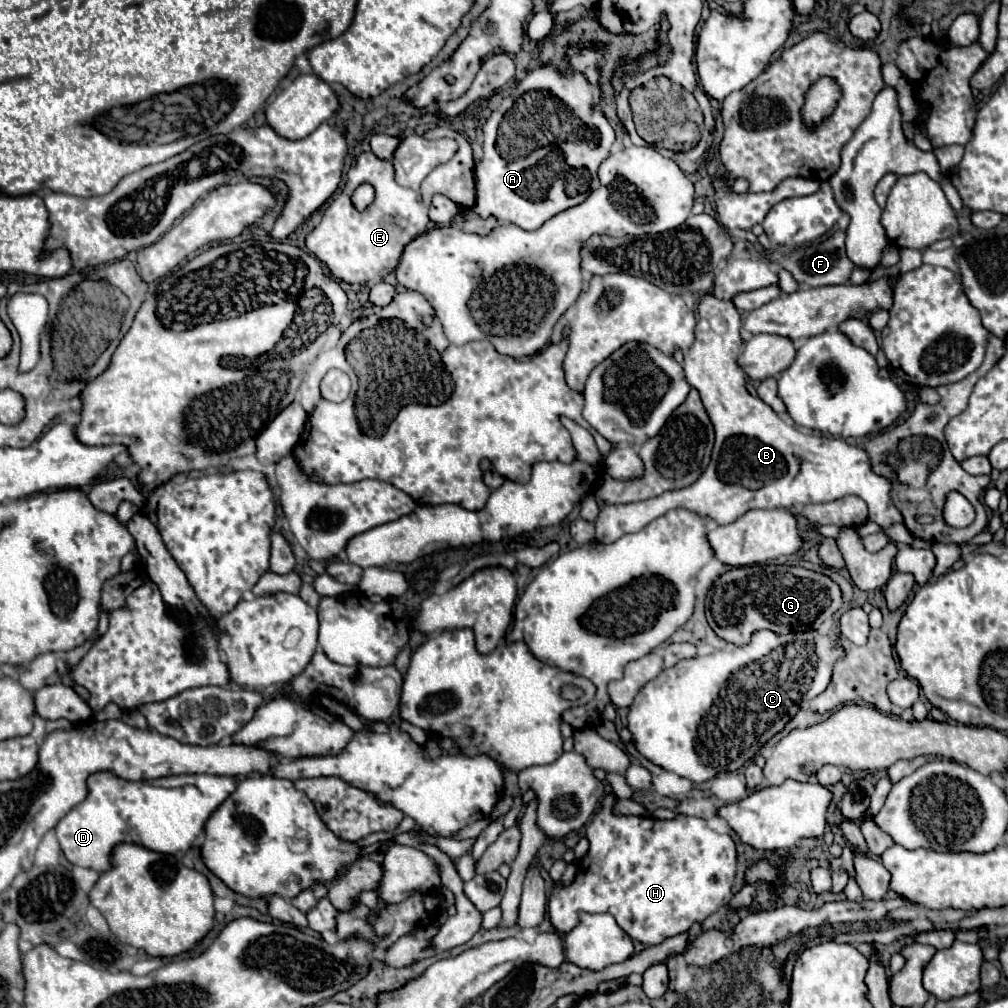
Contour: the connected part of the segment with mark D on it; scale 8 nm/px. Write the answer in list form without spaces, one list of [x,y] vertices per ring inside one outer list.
[[[110,771],[92,773],[86,781],[88,795],[54,827],[56,839],[72,865],[94,871],[110,869],[112,847],[118,843],[136,843],[146,849],[182,859],[208,817],[236,789],[234,777],[220,775],[184,775],[182,787],[156,787],[148,781],[126,781]]]

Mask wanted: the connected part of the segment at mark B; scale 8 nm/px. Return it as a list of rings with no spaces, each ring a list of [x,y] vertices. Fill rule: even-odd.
[[[710,293],[700,299],[698,315],[696,341],[684,355],[682,367],[686,381],[700,391],[708,417],[716,427],[712,461],[700,479],[684,489],[666,491],[664,495],[638,503],[602,507],[596,539],[602,543],[616,541],[622,535],[640,531],[656,517],[678,507],[696,511],[698,515],[712,517],[716,523],[726,525],[750,509],[788,509],[794,505],[836,501],[846,495],[858,495],[866,501],[868,521],[874,521],[880,527],[900,523],[902,515],[890,499],[892,481],[872,471],[870,457],[862,445],[850,445],[844,439],[830,439],[818,433],[796,431],[796,427],[784,423],[762,399],[756,399],[746,391],[746,375],[736,363],[736,357],[742,351],[742,319],[734,303]],[[750,479],[764,479],[764,485],[748,489],[746,481]]]

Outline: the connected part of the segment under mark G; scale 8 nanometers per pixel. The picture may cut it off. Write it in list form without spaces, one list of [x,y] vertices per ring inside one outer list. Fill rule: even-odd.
[[[752,565],[752,567],[736,567],[728,573],[720,575],[712,585],[706,597],[706,615],[708,623],[718,637],[734,645],[748,645],[750,637],[756,631],[768,629],[776,635],[788,635],[788,631],[812,631],[820,629],[826,619],[830,619],[842,607],[842,593],[836,581],[832,581],[824,573],[808,571],[804,567],[788,567],[788,565]]]

